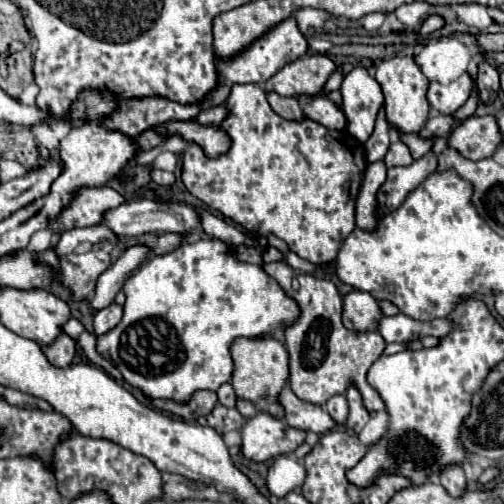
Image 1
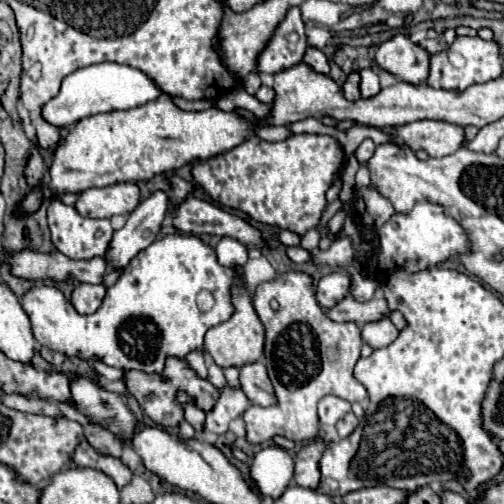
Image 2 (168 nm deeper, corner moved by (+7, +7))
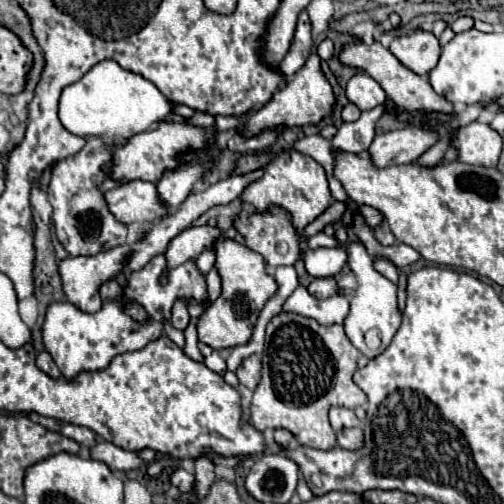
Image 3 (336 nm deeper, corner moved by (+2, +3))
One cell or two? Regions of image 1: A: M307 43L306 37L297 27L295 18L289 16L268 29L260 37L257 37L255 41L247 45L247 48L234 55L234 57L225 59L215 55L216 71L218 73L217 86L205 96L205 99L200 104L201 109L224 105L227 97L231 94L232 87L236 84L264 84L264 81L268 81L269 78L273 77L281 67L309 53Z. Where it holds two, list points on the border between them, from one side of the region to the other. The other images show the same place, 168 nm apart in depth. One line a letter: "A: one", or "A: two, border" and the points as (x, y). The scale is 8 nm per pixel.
A: one

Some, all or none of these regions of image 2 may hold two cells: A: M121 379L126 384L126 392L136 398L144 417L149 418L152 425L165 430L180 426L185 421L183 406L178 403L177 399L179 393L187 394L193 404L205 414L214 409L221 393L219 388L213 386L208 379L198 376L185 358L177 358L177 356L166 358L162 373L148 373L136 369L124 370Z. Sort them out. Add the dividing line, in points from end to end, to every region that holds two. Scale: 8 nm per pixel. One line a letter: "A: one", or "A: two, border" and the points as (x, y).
A: one

